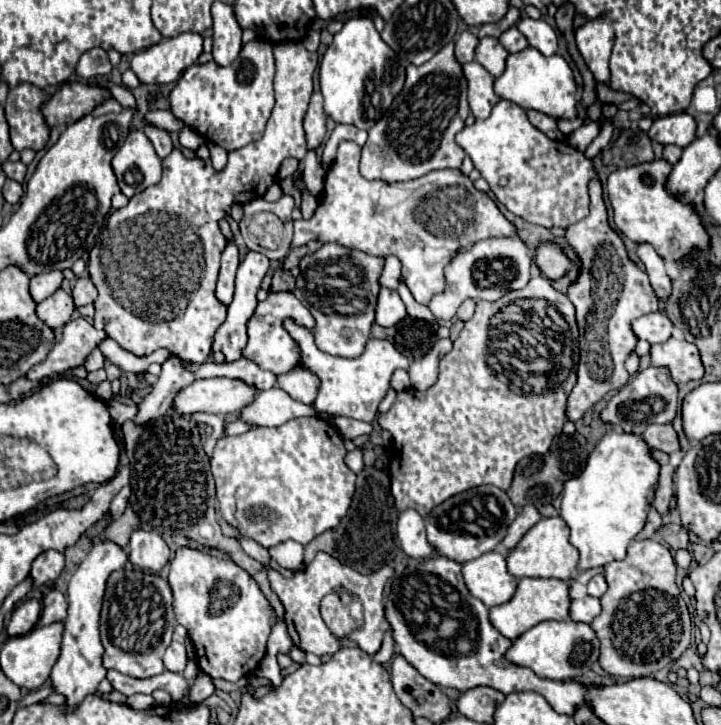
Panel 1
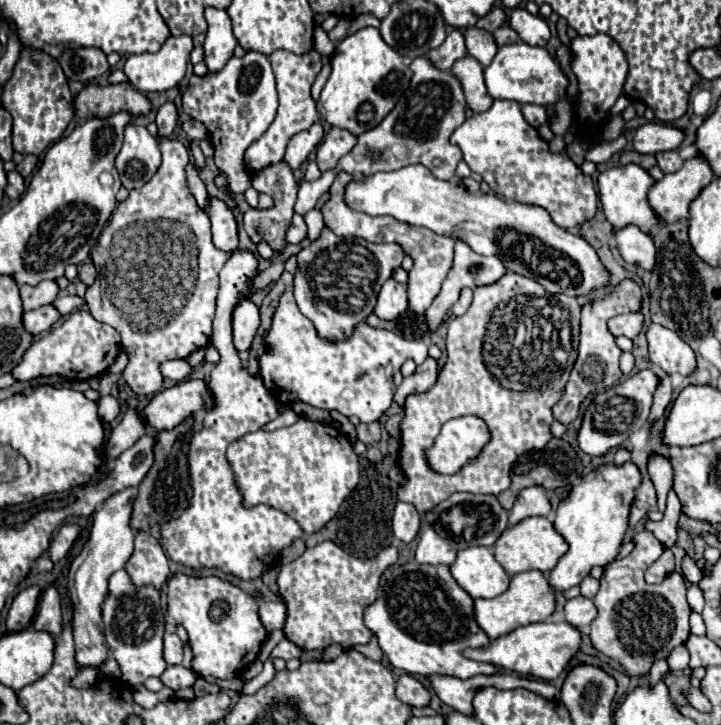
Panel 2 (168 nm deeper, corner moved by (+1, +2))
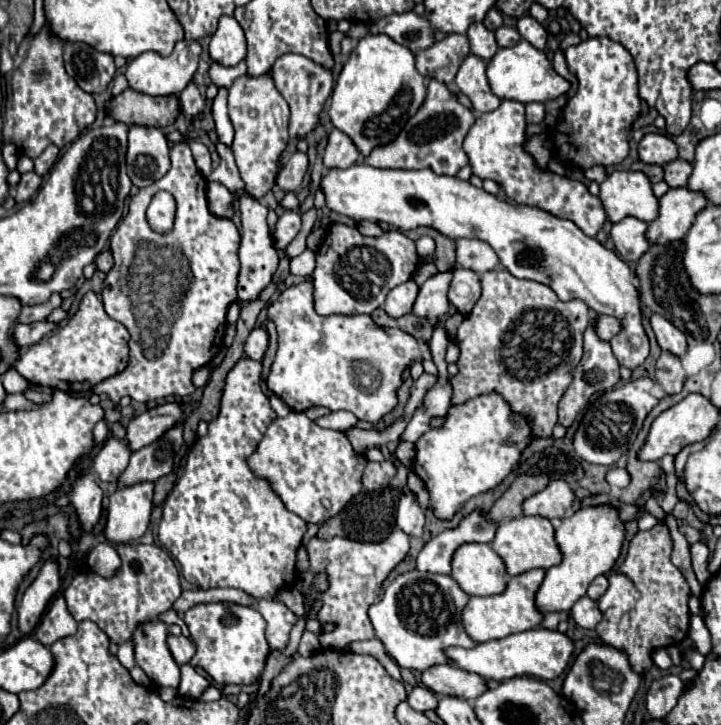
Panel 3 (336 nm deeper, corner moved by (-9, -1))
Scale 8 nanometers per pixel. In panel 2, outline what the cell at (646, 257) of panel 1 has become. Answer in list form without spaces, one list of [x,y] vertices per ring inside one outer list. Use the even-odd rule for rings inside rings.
[[[629,224],[625,228],[613,228],[613,238],[617,242],[617,250],[627,264],[635,264],[645,270],[653,270],[655,266],[655,246],[653,240],[641,232],[637,226]]]

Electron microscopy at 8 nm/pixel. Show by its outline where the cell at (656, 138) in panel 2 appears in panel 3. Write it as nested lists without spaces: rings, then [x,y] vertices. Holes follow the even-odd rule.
[[[647,133],[639,143],[639,159],[643,163],[665,165],[679,157],[677,145],[665,133]]]

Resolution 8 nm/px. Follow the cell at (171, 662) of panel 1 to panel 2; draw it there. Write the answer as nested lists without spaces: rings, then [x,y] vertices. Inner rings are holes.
[[[165,634],[163,642],[165,642],[165,650],[163,650],[165,662],[167,664],[181,664],[181,660],[183,660],[183,642],[179,640],[179,636],[177,634]]]

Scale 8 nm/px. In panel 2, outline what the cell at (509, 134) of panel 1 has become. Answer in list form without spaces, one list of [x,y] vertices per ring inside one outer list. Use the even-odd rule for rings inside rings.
[[[495,100],[487,112],[467,118],[451,134],[451,144],[461,148],[467,166],[481,174],[495,194],[505,200],[545,208],[561,228],[581,226],[597,212],[597,192],[593,180],[581,174],[565,152],[553,154],[537,130],[527,124],[521,114],[521,106],[513,100]]]

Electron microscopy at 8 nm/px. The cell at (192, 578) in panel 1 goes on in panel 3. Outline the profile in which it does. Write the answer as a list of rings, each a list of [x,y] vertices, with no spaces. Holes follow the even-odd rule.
[[[201,603],[193,605],[185,613],[185,623],[197,645],[195,657],[189,661],[193,667],[201,667],[219,685],[245,685],[259,683],[263,665],[269,655],[269,643],[265,639],[265,619],[255,607],[227,603]]]

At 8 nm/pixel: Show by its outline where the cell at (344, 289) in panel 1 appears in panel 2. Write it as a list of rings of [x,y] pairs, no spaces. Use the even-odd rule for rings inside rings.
[[[329,228],[297,254],[295,300],[299,310],[315,324],[321,338],[339,342],[351,336],[355,324],[363,322],[375,308],[379,286],[383,286],[395,268],[403,262],[399,244],[373,244],[355,236],[341,238]]]

